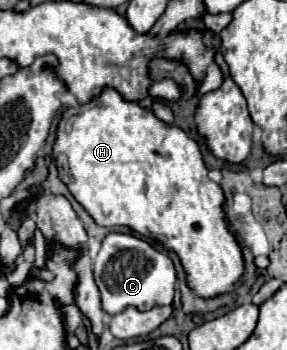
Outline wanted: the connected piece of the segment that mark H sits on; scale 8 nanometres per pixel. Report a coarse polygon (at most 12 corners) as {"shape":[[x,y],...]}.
{"shape":[[114,89],[70,107],[56,167],[102,227],[176,253],[198,299],[246,261],[180,127]]}

